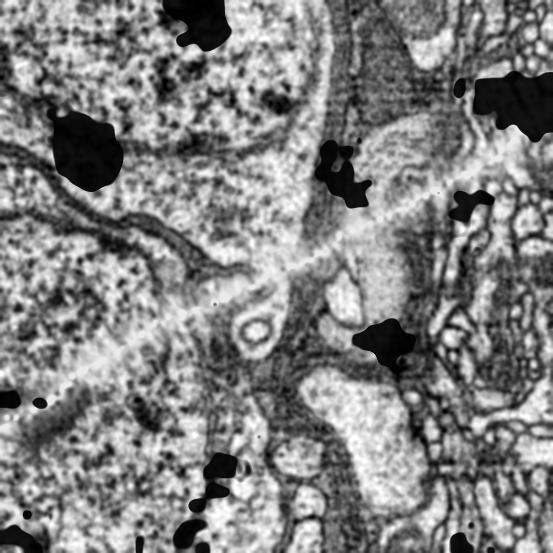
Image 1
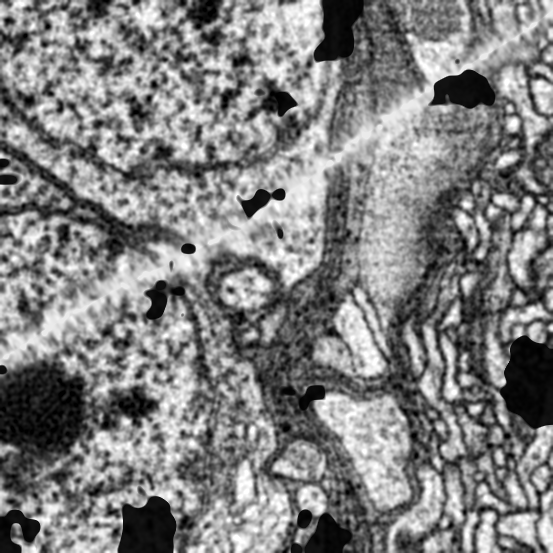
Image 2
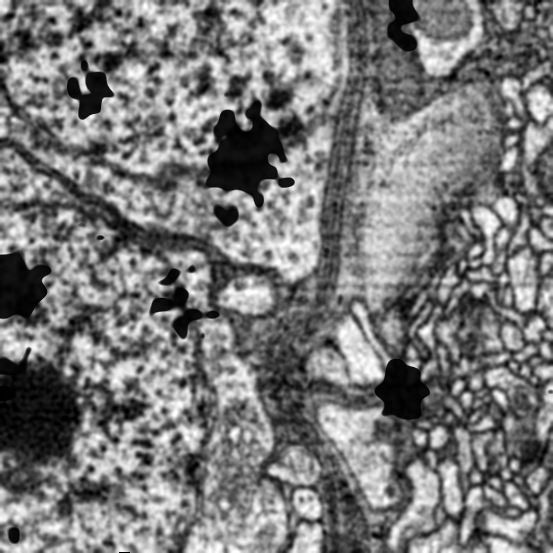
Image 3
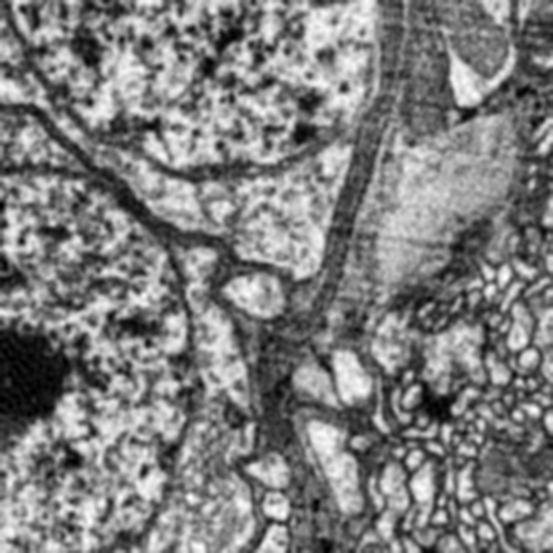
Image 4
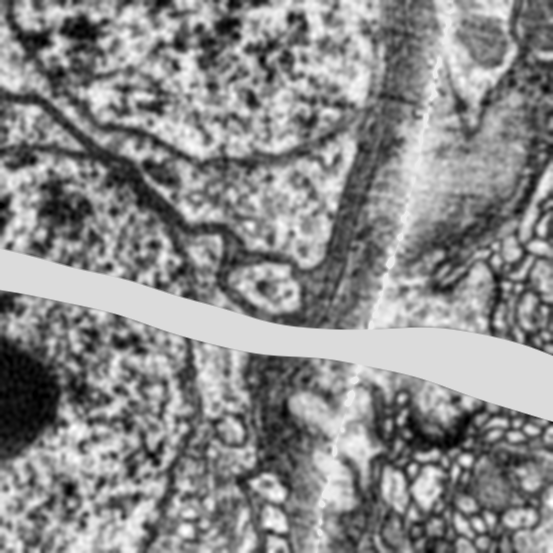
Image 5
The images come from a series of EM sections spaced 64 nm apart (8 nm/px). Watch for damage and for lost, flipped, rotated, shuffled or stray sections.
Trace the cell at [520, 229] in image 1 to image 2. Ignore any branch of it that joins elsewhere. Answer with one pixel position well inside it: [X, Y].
[527, 244]

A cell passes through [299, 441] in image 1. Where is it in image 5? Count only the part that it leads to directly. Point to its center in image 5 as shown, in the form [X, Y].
[268, 485]

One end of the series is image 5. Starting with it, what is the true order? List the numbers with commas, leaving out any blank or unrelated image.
5, 4, 3, 2, 1

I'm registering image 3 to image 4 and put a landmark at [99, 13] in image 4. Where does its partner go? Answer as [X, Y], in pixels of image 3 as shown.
[64, 41]

